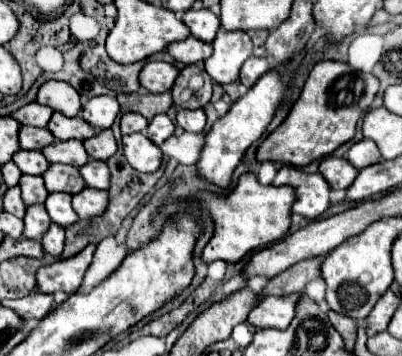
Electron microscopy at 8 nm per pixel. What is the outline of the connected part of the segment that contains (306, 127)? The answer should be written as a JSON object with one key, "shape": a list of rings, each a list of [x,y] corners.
{"shape":[[[318,62],[296,104],[292,106],[288,118],[258,146],[256,160],[258,162],[278,162],[290,166],[306,166],[312,160],[324,158],[332,154],[340,144],[354,138],[354,130],[358,120],[366,114],[378,92],[378,78],[374,74],[364,74],[352,70],[344,62]]]}

